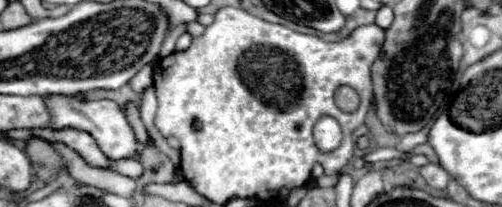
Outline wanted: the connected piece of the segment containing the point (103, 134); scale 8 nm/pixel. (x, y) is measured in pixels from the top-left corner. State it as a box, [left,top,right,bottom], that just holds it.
[44,95,138,159]

